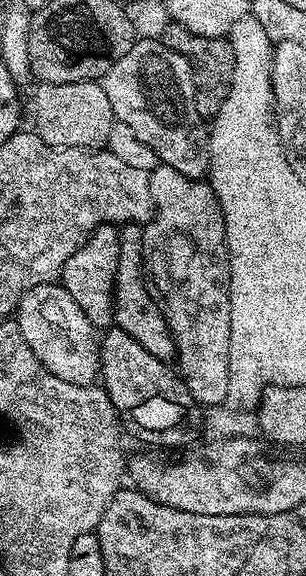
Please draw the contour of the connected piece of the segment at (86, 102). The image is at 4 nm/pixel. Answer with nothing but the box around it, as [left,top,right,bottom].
[33,81,116,151]

